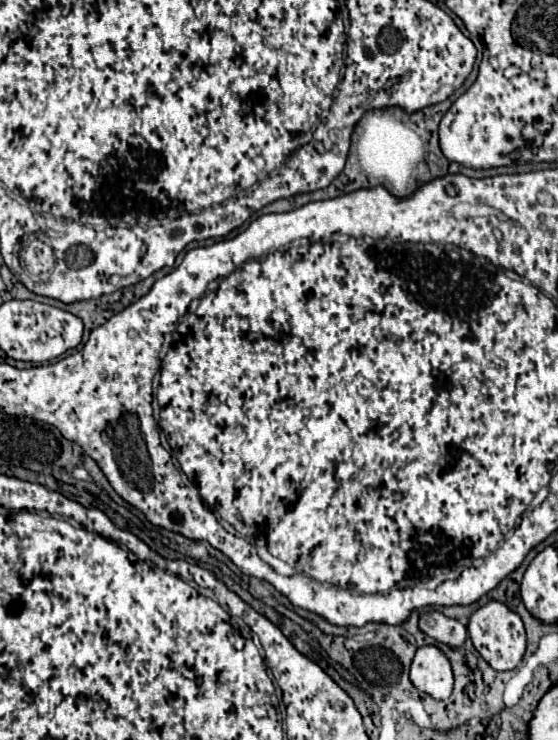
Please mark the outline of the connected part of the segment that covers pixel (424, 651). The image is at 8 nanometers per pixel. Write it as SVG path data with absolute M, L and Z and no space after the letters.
M433 645L421 647L411 663L411 683L437 701L447 699L453 691L453 671L447 657Z

